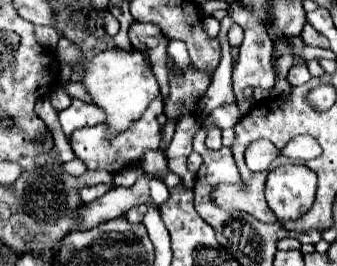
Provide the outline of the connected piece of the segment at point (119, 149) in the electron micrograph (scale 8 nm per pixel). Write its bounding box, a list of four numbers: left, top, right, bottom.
[70,97,162,173]

